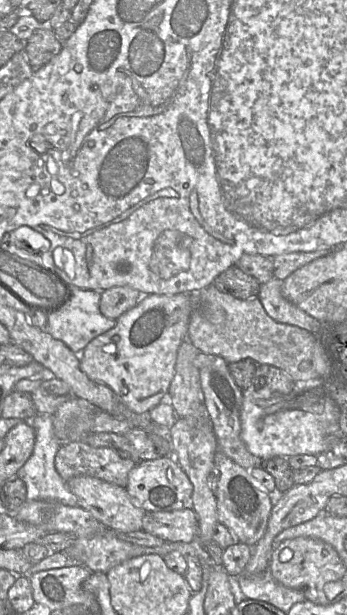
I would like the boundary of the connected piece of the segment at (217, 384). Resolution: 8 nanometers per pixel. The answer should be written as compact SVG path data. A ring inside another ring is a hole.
M199 352L194 359L194 365L199 370L204 404L212 422L219 449L236 464L249 471L257 466L258 458L247 450L240 437L243 390L234 382L228 369L228 363L222 357Z

